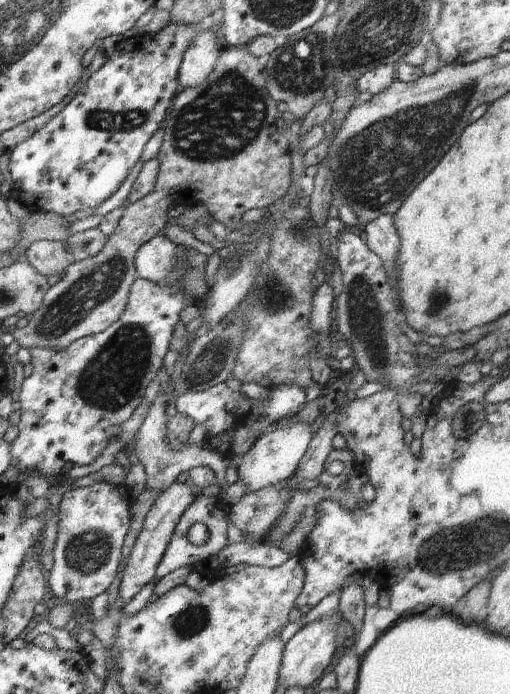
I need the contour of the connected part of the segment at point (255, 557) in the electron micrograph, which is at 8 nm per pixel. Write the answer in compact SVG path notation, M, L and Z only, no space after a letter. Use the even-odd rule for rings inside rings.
M245 540L229 545L218 554L219 564L226 567L237 566L243 562L249 566L277 568L282 566L289 558L288 552L272 546L268 542L250 544Z

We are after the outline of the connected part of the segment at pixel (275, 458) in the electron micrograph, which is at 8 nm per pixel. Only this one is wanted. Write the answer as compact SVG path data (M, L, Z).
M290 423L277 427L273 432L264 433L248 450L238 467L238 479L246 484L246 493L271 485L278 485L281 480L292 477L300 467L301 459L308 450L314 436L313 423Z

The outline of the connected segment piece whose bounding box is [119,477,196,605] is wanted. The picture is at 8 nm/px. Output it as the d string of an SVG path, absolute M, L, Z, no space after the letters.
M181 478L181 480L162 491L154 502L152 509L148 512L132 554L122 567L122 582L120 582L119 588L119 600L122 605L131 601L148 583L154 582L157 567L164 557L176 524L182 517L184 510L196 499L191 492L192 485L186 478Z

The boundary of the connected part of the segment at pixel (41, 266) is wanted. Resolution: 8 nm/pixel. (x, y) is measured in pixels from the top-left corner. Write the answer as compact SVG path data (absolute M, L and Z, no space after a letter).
M35 241L27 259L38 273L46 277L64 274L70 264L68 251L59 241Z

